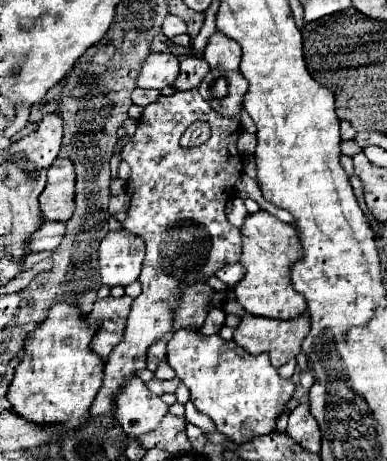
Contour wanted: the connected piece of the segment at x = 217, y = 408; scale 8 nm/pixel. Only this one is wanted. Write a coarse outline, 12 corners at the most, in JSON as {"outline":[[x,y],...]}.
{"outline":[[191,327],[167,363],[237,443],[273,431],[295,391],[267,355]]}

